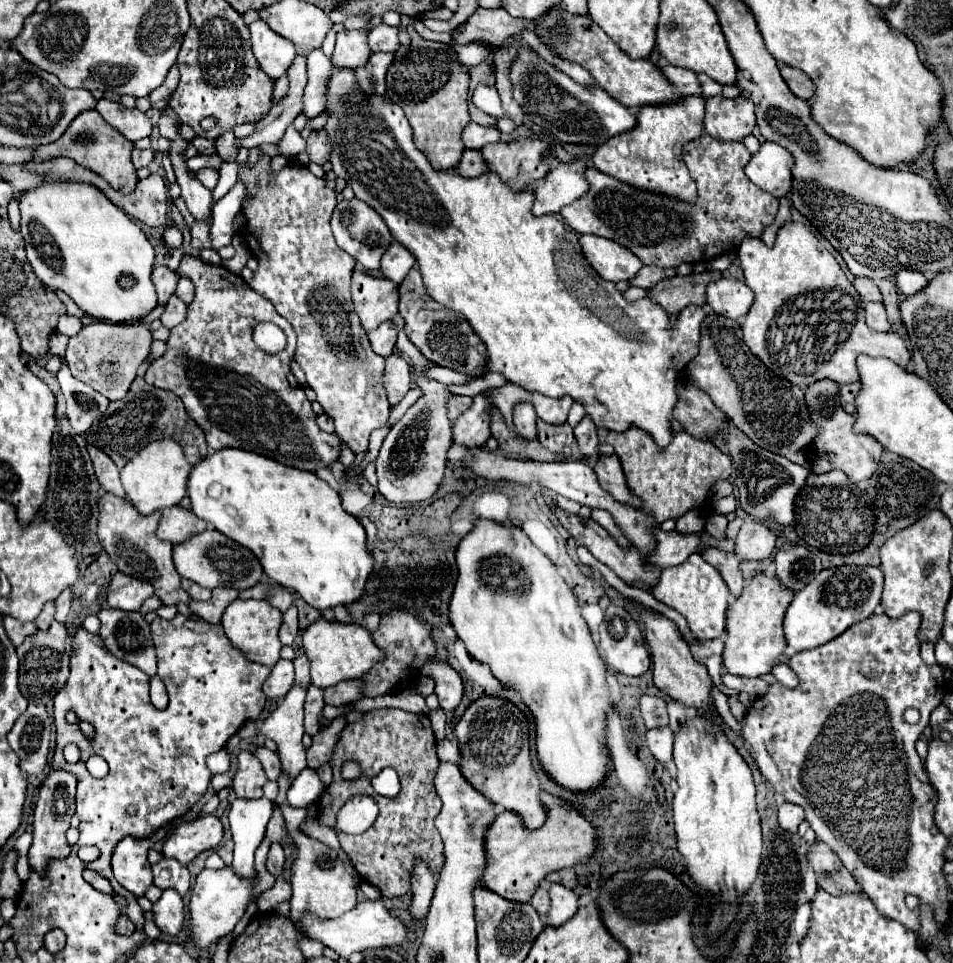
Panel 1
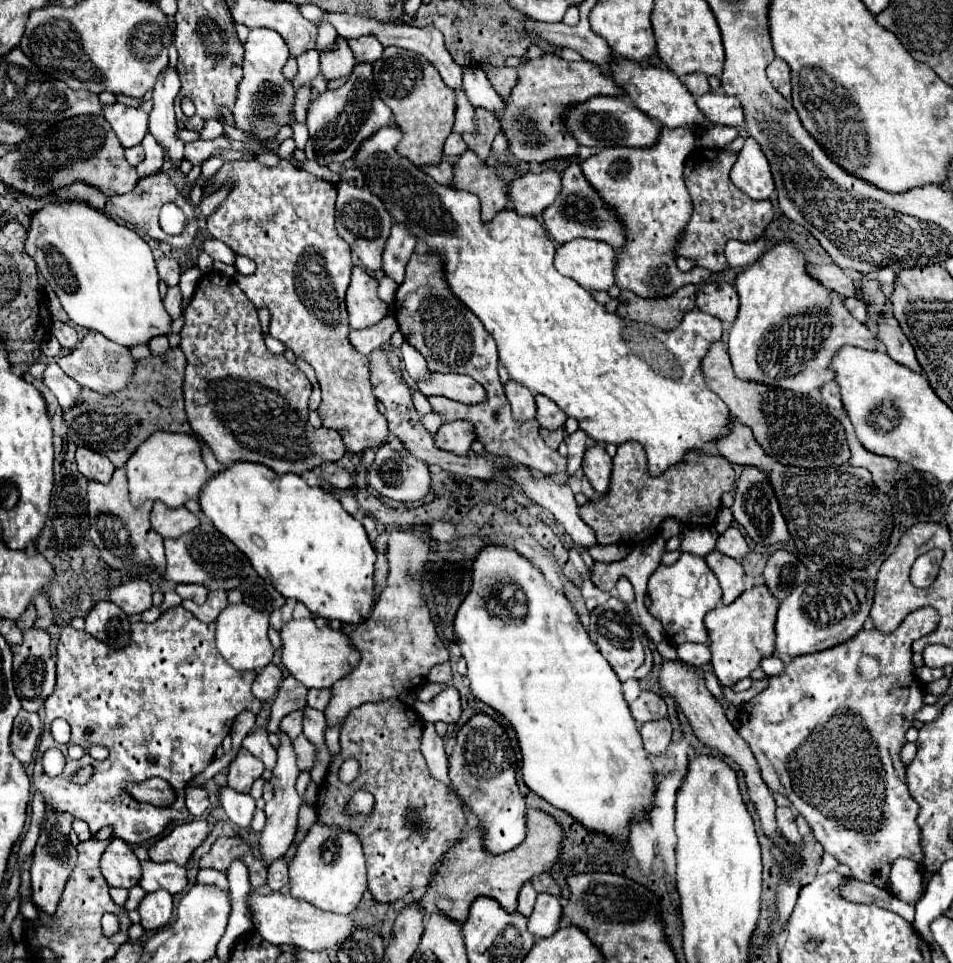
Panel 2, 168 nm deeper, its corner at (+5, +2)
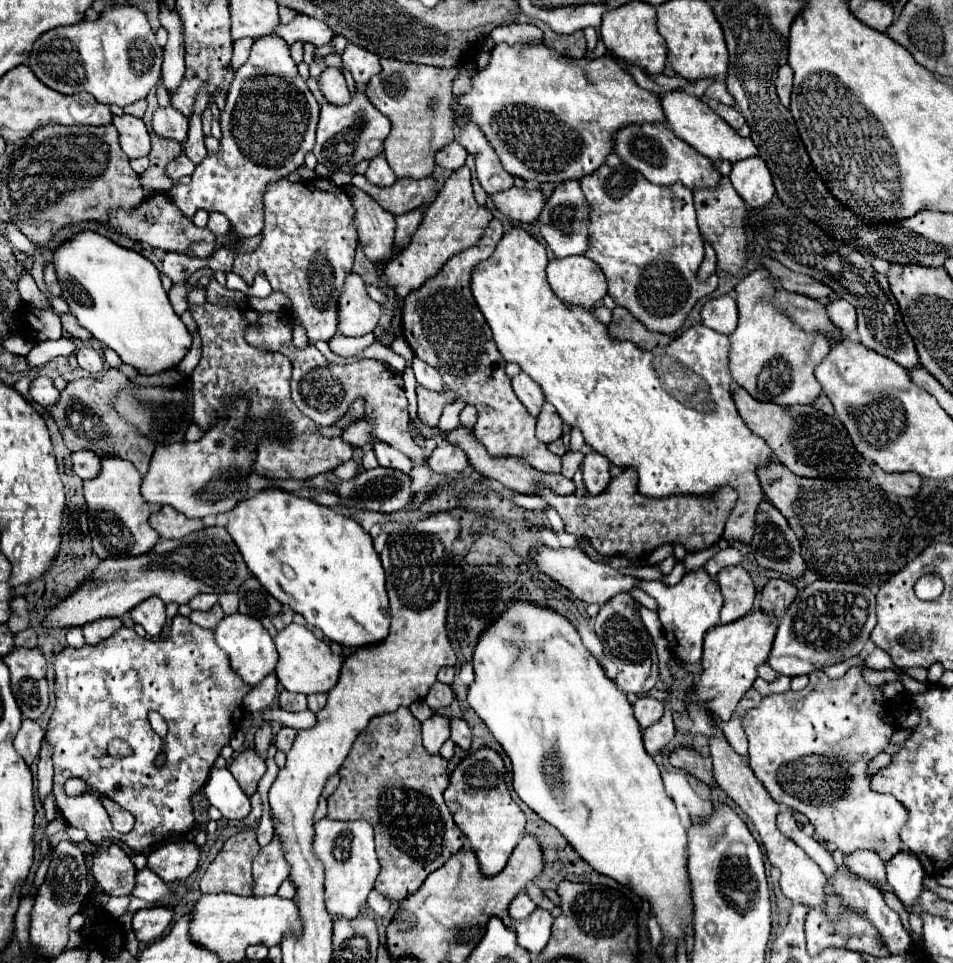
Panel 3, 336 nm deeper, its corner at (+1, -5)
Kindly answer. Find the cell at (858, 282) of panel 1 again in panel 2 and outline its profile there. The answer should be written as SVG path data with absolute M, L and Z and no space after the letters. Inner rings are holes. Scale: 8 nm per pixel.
M807 265L807 275L823 283L823 287L829 287L831 291L837 291L843 297L855 297L857 287L853 285L853 279L837 265Z

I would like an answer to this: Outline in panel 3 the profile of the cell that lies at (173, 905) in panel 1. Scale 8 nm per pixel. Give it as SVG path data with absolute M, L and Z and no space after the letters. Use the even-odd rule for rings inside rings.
M155 906L155 908L143 908L137 910L133 916L133 932L139 942L153 942L163 936L165 928L173 920L173 910L165 906Z

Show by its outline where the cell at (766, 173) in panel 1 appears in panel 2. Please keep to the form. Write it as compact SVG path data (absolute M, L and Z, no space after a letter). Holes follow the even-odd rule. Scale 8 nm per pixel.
M751 137L745 139L745 147L737 153L737 161L729 177L733 185L745 191L751 199L769 199L775 191L769 161Z

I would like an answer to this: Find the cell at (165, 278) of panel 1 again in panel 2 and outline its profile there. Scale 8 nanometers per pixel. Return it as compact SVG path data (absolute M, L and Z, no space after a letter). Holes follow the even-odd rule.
M163 257L157 261L157 269L159 269L159 277L169 285L175 287L179 283L181 277L181 265L177 259L173 257Z

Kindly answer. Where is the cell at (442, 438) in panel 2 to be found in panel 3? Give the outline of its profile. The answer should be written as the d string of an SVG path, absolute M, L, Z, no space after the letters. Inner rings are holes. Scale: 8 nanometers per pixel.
M443 440L443 442L431 452L431 456L427 458L427 464L429 464L429 468L431 468L433 472L453 476L453 474L463 472L463 470L469 466L469 460L467 460L467 454L465 454L459 446L455 446L455 444Z

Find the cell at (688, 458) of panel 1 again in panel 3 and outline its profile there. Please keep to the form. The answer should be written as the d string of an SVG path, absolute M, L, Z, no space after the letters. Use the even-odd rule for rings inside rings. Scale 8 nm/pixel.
M625 468L609 486L589 498L561 498L551 490L539 492L563 518L565 530L575 536L587 536L601 556L623 554L627 558L645 558L661 544L681 544L689 552L713 546L721 536L725 522L737 502L737 492L731 486L721 486L707 498L695 494L673 494L667 498L649 498L637 490L637 470Z

